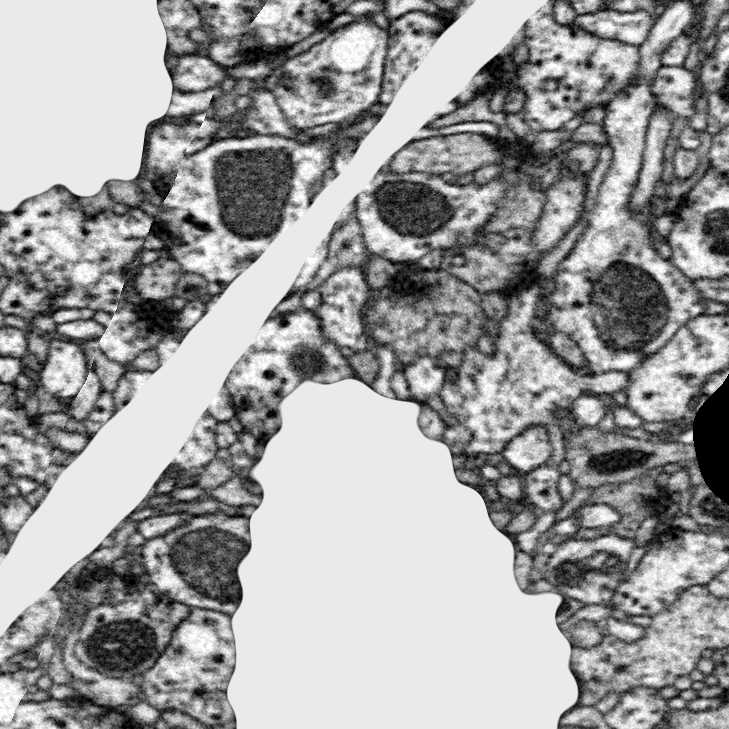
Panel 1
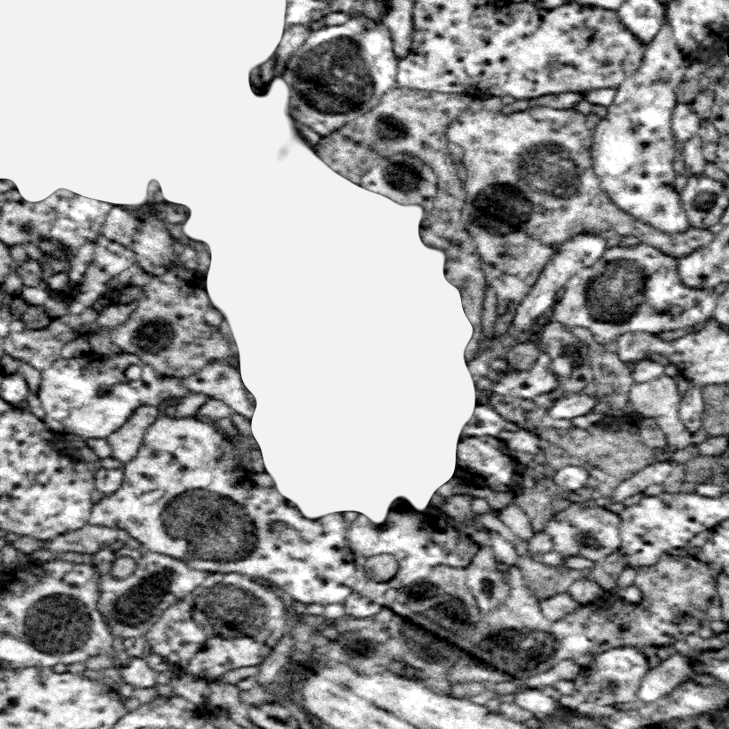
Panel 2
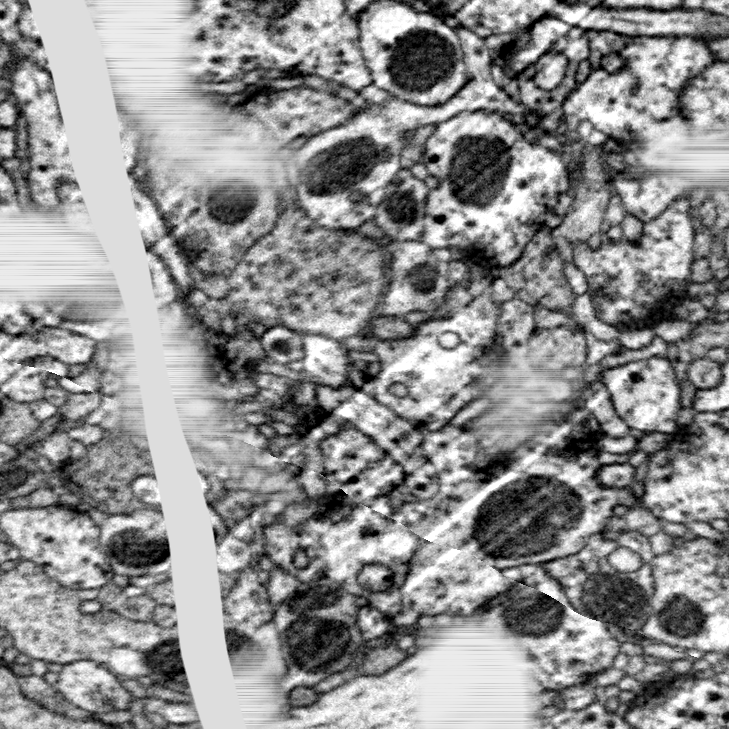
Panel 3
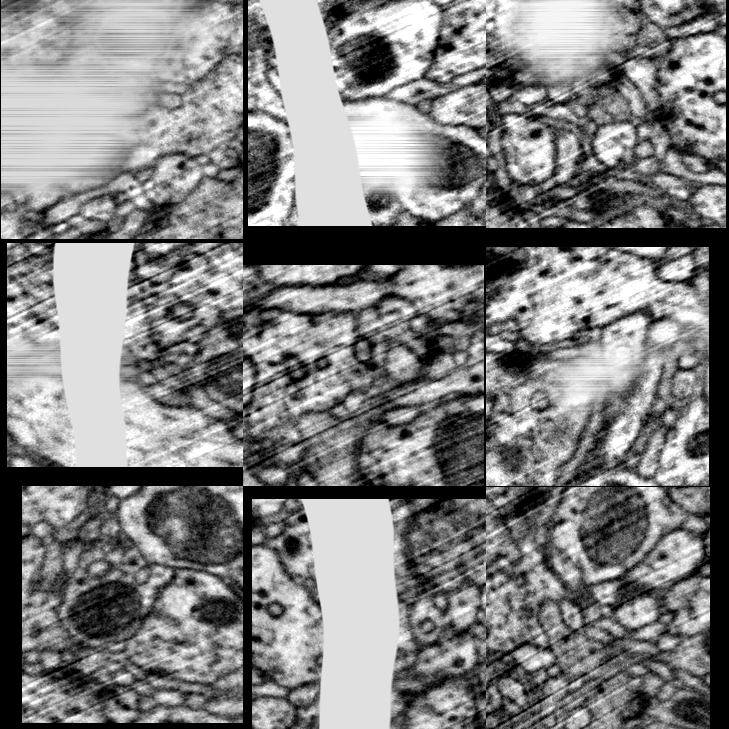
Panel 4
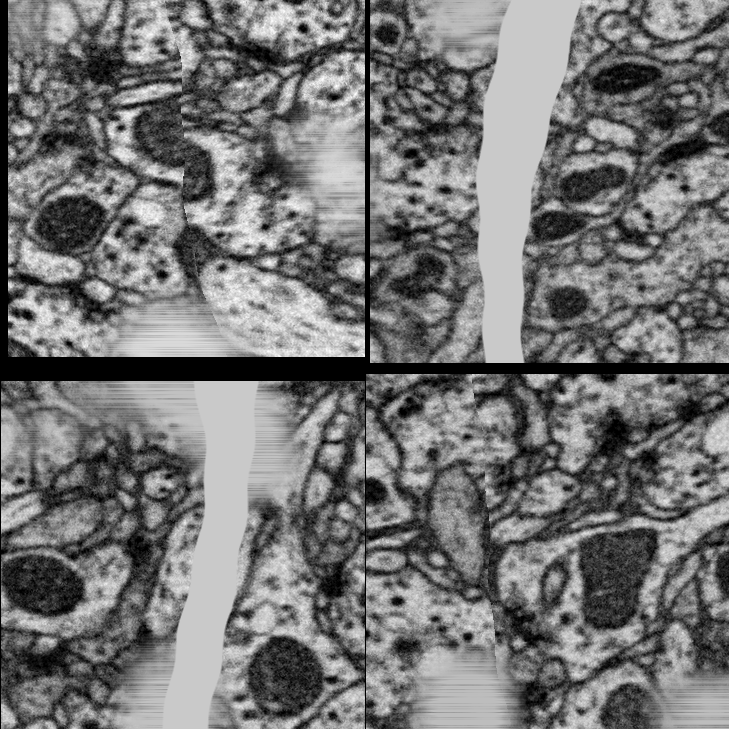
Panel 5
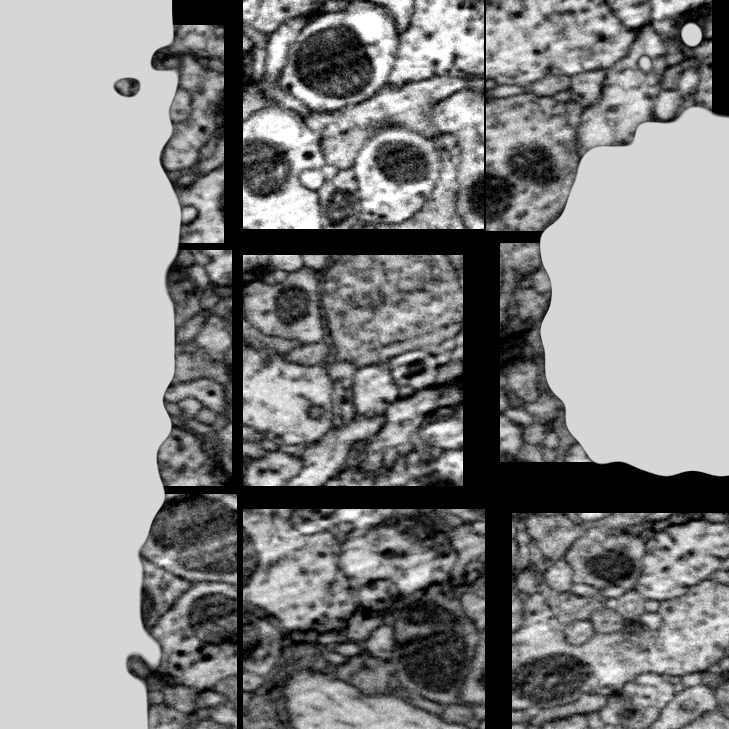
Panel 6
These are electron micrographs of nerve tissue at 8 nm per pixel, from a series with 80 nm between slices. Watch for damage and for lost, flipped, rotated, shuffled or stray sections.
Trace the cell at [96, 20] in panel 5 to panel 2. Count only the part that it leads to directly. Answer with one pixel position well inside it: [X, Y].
[124, 443]

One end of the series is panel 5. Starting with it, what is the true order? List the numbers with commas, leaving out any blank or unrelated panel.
5, 1, 4, 3, 6, 2

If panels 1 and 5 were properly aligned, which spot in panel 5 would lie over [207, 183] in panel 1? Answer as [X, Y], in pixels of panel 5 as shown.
[571, 569]

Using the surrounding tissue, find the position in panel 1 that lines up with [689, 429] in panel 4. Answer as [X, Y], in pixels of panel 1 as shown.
[700, 212]

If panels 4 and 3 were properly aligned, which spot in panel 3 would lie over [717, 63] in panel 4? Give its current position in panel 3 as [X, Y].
[452, 305]

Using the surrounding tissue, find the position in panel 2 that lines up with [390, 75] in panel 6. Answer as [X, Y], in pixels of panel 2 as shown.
[392, 90]

